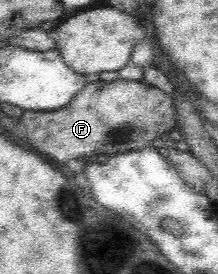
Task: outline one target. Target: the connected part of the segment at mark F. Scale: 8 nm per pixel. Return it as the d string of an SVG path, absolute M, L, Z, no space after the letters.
M120 78L84 85L72 101L56 113L24 111L16 129L22 131L22 141L28 139L28 143L43 156L48 155L64 166L70 159L80 159L84 155L116 155L132 149L144 149L176 125L176 112L175 100L161 88L144 80L126 81Z

